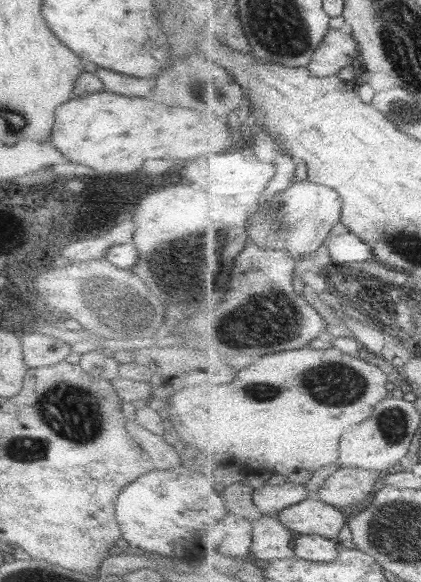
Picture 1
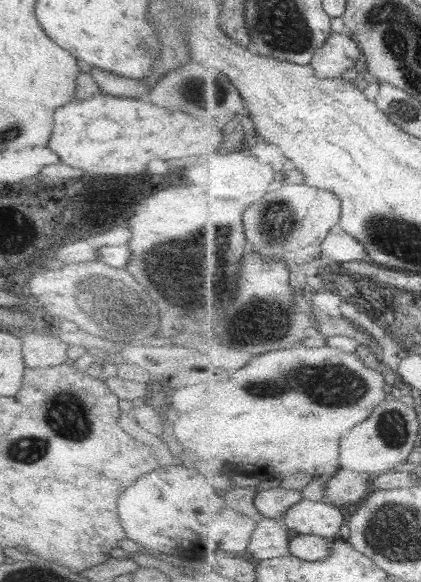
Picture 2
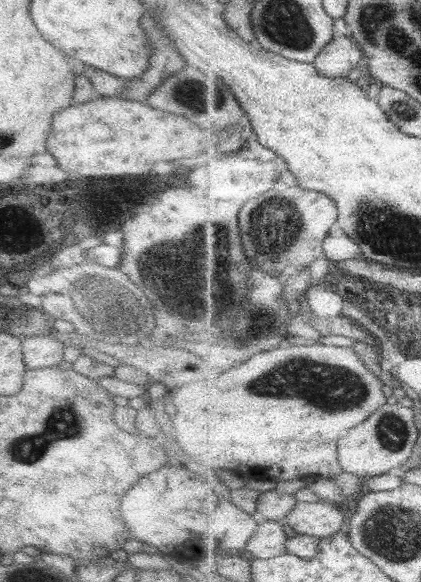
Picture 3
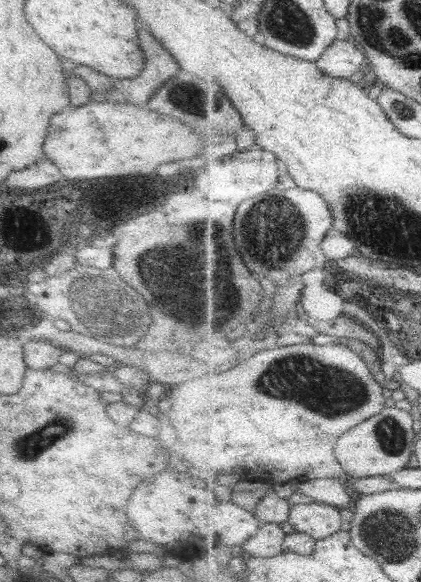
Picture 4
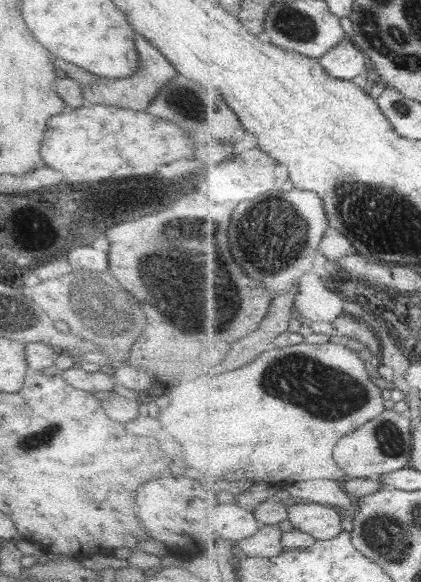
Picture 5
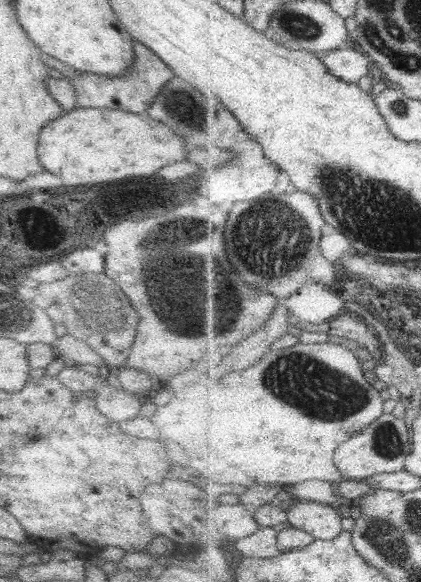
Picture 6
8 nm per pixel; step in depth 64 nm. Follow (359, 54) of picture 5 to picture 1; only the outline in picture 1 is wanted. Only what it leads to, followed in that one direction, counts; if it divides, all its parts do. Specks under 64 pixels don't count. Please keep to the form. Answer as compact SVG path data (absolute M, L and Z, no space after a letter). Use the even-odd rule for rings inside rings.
M329 29L307 68L313 75L321 78L338 75L343 68L356 64L359 50L353 36L347 36L341 29Z

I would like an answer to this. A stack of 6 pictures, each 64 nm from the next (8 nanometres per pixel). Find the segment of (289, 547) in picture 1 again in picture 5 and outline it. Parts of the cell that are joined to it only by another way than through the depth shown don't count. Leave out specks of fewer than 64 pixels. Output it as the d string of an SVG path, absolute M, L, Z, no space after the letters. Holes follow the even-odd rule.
M263 525L255 536L237 542L231 553L249 557L279 556L285 551L281 543L283 534L278 525Z

